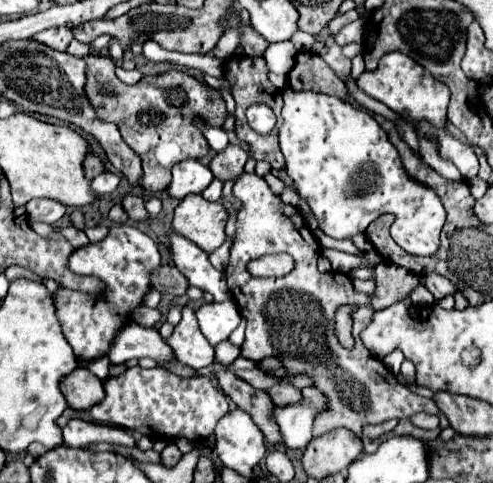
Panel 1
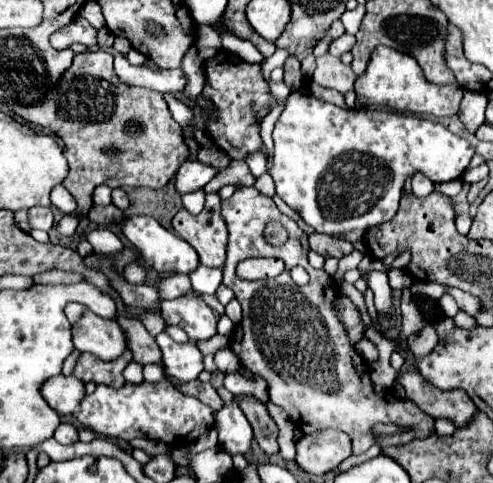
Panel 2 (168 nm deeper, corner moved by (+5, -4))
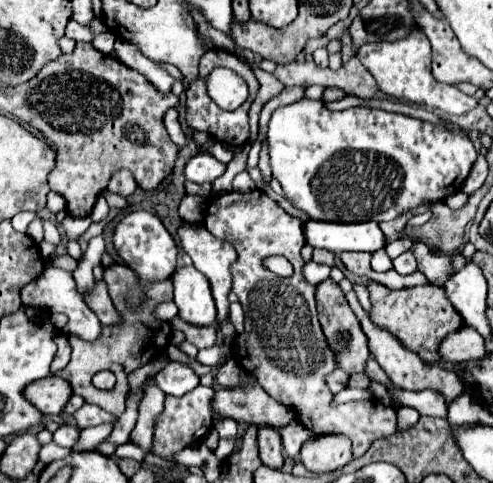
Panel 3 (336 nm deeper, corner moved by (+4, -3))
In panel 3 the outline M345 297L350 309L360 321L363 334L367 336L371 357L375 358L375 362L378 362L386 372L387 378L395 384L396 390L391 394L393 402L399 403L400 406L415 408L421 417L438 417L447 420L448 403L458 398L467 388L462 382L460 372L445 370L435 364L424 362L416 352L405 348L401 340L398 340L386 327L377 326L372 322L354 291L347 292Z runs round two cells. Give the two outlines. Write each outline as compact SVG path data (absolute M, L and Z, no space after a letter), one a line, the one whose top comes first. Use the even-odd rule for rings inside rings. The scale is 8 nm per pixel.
M354 291L347 292L345 297L350 309L354 311L358 321L360 321L363 334L367 336L371 357L374 357L375 362L378 362L378 365L386 372L387 378L390 378L390 381L395 384L396 390L436 390L444 396L446 403L452 402L452 400L458 398L460 394L463 394L467 387L462 382L463 380L461 379L460 372L445 370L435 364L430 365L430 363L424 362L416 352L405 348L401 340L398 340L386 327L377 326L377 324L372 322L367 312L362 308Z
M395 390L391 394L393 402L400 406L415 408L421 417L438 417L448 419L448 403L444 396L436 390L418 391Z

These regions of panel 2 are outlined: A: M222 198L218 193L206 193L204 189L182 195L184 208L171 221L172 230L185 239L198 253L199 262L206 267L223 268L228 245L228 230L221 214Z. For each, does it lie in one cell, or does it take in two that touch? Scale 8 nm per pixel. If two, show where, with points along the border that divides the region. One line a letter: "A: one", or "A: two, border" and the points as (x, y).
A: two, border (208, 194), (205, 197), (203, 207), (196, 214), (183, 208)

